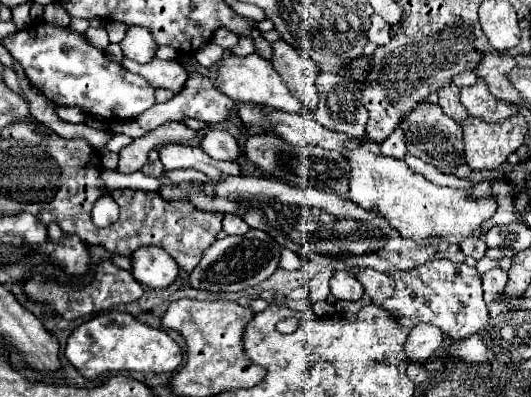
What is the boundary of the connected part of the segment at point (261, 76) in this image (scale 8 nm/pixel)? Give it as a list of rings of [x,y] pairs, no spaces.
[[[233,54],[229,58],[223,58],[221,66],[217,70],[215,86],[235,102],[257,102],[261,106],[267,106],[273,110],[283,110],[283,112],[301,112],[303,110],[303,104],[299,102],[299,98],[295,98],[295,94],[291,94],[289,86],[283,82],[283,78],[279,78],[277,70],[271,66],[271,62],[259,54],[249,54],[245,58]]]

